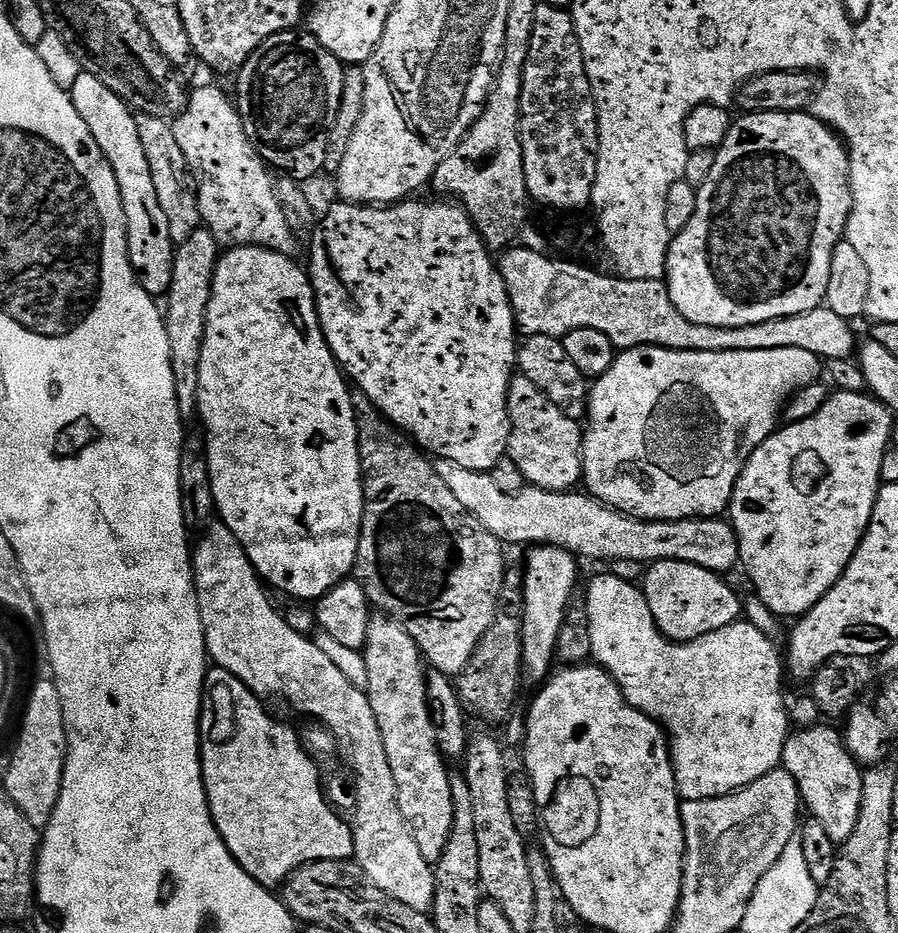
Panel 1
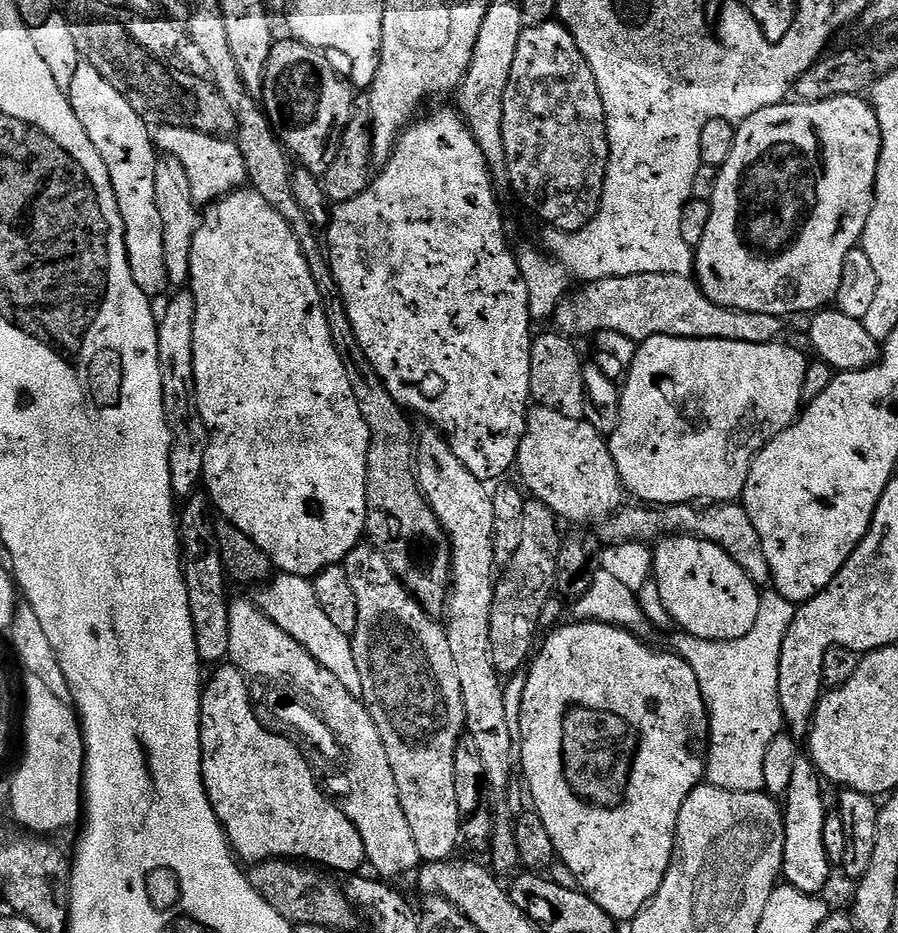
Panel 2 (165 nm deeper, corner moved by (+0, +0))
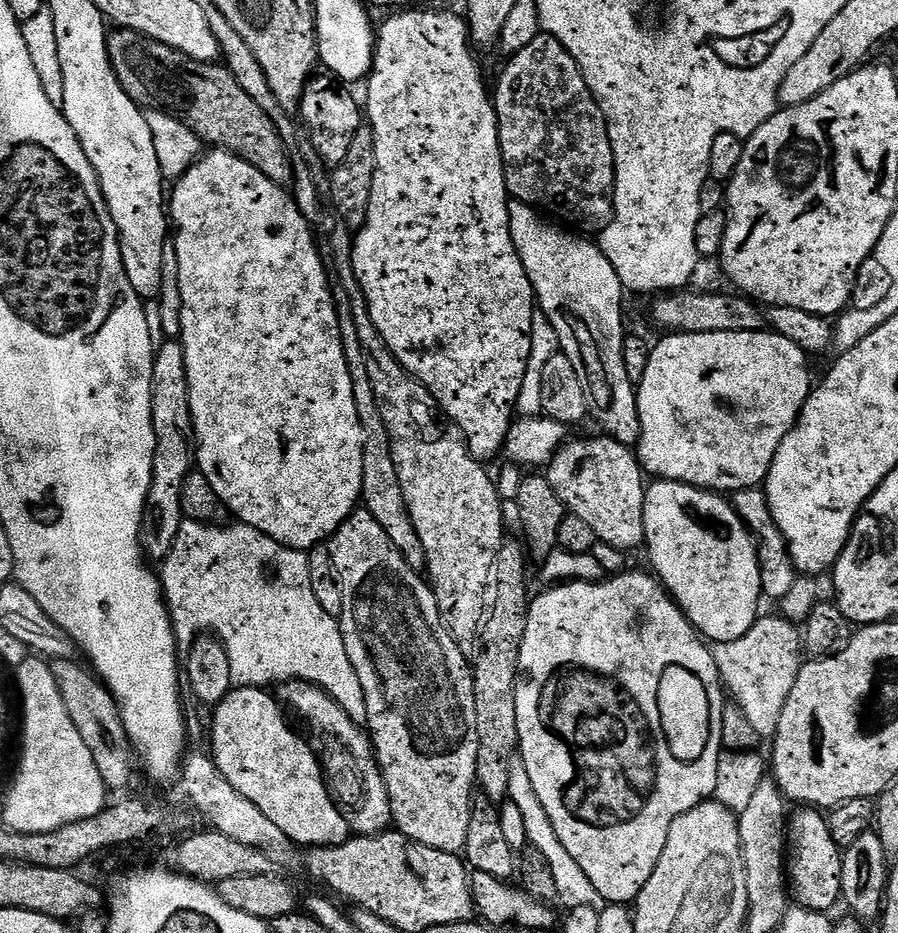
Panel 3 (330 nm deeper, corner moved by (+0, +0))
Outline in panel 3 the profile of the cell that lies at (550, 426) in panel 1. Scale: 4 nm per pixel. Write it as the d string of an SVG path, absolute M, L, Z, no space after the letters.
M599 434L593 440L572 440L560 445L560 449L546 465L546 475L554 494L564 503L569 513L582 518L594 530L597 541L608 543L621 552L631 553L631 548L644 544L644 490L646 473L640 467L637 453L627 444L620 444L607 434Z

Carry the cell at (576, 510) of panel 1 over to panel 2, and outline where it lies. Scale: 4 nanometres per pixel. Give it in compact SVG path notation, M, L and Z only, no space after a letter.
M708 502L703 506L691 503L636 507L640 508L625 506L603 521L605 541L613 544L632 541L656 542L669 534L696 536L699 540L709 540L722 546L722 550L726 550L726 554L730 554L730 558L734 558L734 562L738 562L742 570L746 570L746 574L757 586L771 585L772 575L766 562L766 553L762 551L762 538L758 538L758 530L754 530L754 522L750 522L750 514L743 503Z

